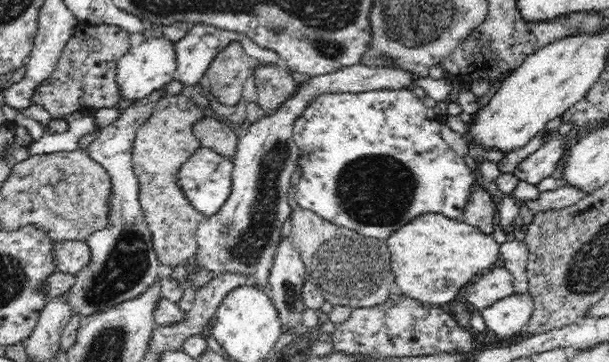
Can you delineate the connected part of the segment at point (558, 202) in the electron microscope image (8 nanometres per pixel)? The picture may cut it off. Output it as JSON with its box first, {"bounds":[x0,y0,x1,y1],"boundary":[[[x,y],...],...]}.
{"bounds":[517,186,589,215],"boundary":[[[575,186],[558,187],[556,190],[541,191],[539,197],[535,200],[521,201],[517,199],[517,205],[520,207],[525,204],[534,215],[542,211],[549,211],[550,209],[561,209],[570,205],[575,205],[577,201],[583,199],[589,193],[583,192]]]}

